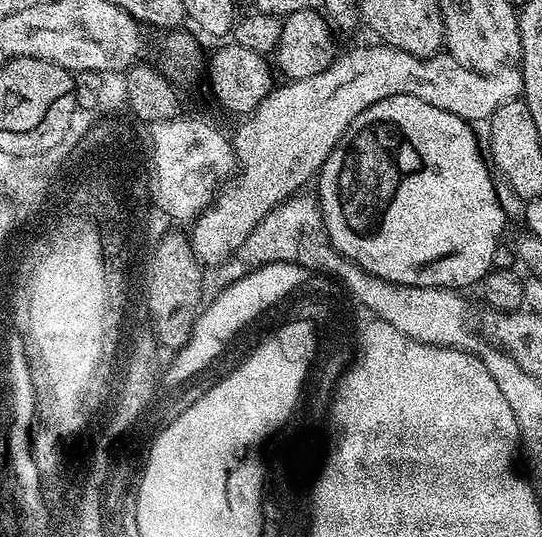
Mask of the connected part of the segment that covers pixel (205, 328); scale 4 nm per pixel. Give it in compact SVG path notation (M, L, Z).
M288 261L261 265L222 290L208 307L206 305L197 314L187 343L178 349L173 364L163 371L163 384L174 389L196 376L221 355L240 329L306 284L312 273L305 264L300 264Z

